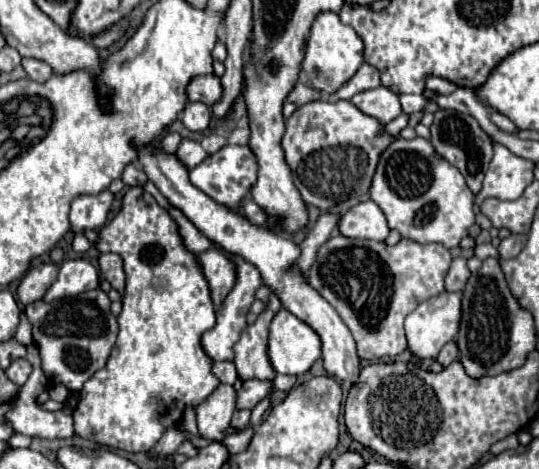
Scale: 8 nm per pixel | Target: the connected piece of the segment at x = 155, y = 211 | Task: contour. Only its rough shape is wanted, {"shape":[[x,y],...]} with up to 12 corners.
{"shape":[[141,186],[99,230],[119,334],[77,436],[147,452],[219,386],[215,308]]}

